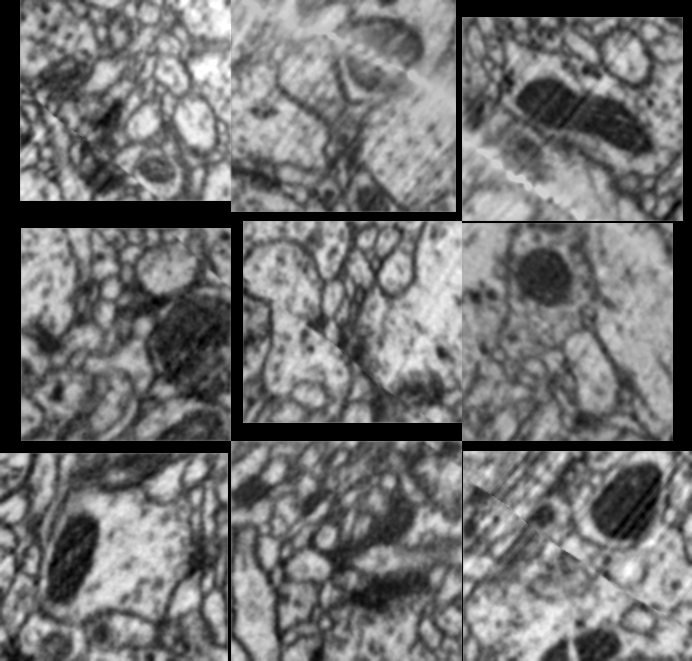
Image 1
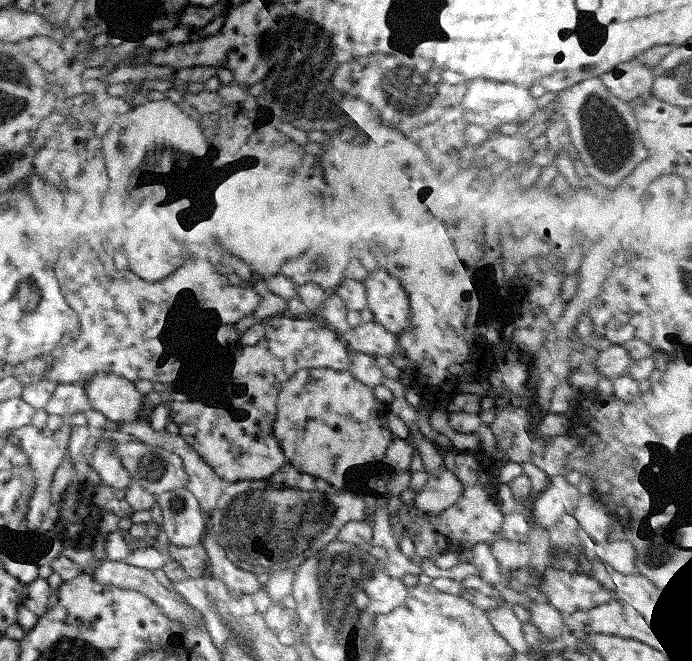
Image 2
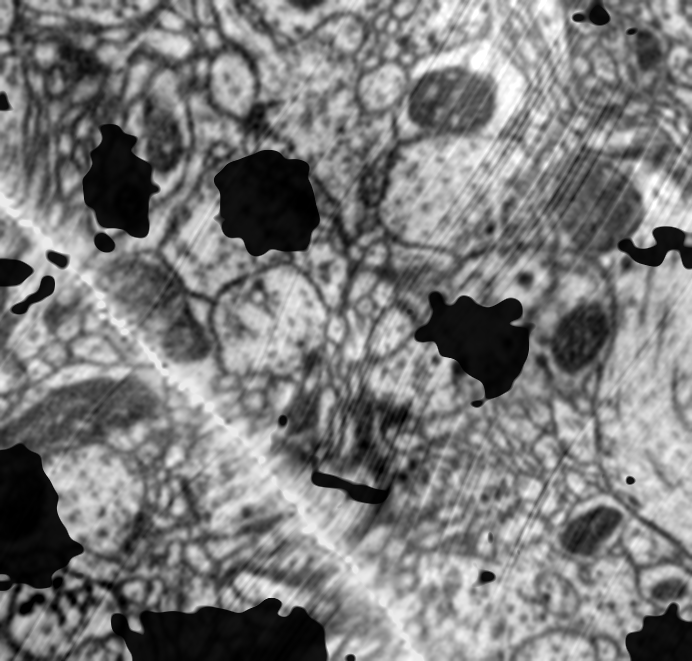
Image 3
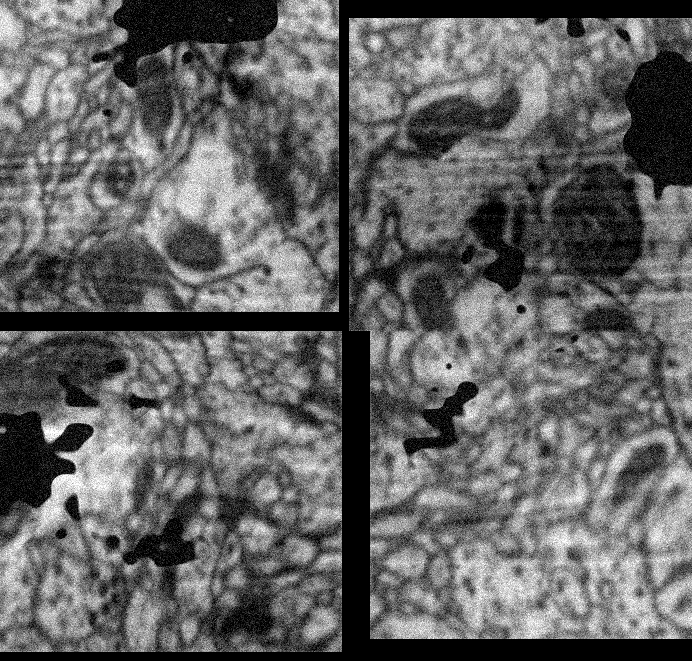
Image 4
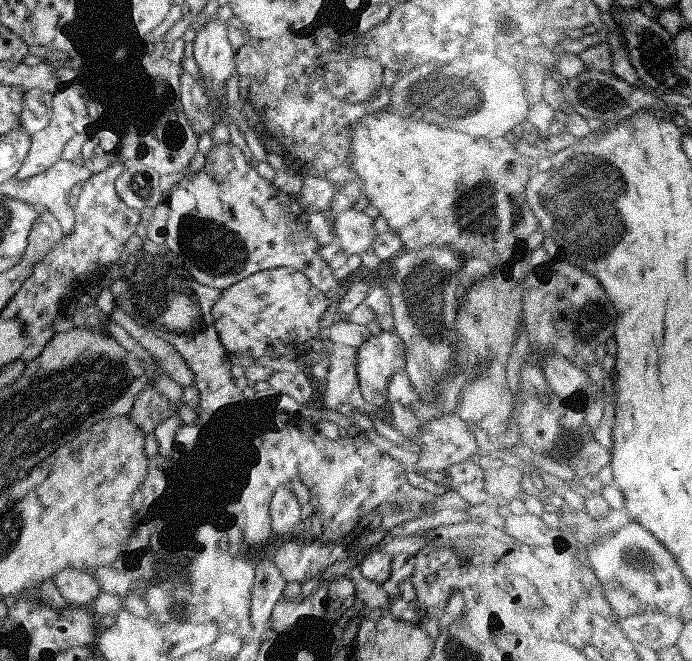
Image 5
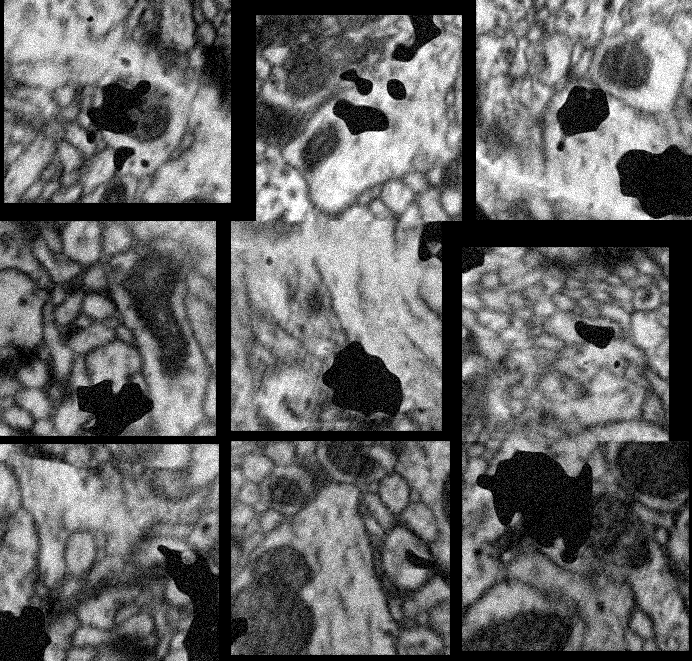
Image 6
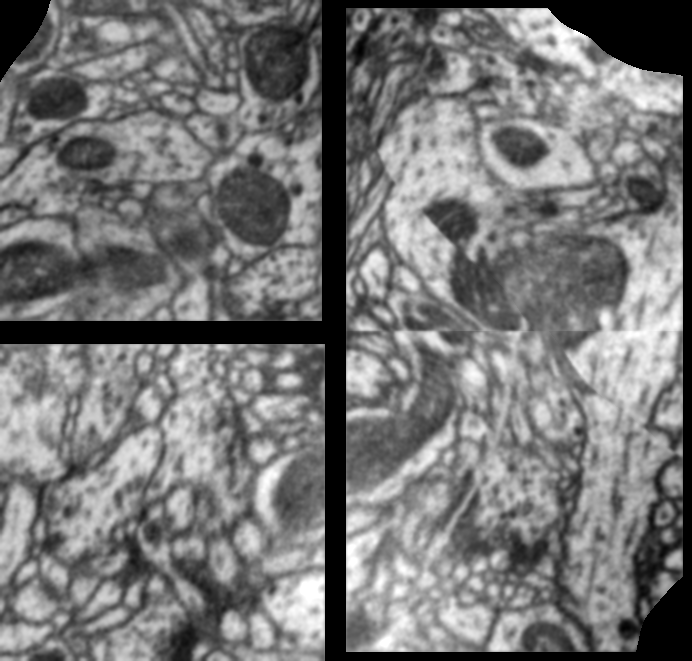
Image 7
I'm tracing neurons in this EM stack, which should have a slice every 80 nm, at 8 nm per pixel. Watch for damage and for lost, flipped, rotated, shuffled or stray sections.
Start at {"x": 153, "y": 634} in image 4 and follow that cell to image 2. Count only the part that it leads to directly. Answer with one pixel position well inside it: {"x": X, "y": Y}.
{"x": 623, "y": 656}

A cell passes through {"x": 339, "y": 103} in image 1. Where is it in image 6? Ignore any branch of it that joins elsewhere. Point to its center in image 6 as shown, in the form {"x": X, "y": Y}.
{"x": 549, "y": 60}

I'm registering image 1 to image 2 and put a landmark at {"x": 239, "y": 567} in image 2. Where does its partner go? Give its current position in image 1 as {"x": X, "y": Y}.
{"x": 151, "y": 347}

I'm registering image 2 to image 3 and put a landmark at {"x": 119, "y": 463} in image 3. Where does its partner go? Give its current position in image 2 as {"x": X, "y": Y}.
{"x": 417, "y": 605}

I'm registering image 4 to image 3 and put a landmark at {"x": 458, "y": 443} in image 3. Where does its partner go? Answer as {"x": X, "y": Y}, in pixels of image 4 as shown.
{"x": 502, "y": 416}

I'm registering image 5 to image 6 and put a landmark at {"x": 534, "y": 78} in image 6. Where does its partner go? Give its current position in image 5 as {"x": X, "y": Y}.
{"x": 332, "y": 92}

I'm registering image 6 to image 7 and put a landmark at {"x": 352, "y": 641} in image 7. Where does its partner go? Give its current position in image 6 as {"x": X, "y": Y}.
{"x": 492, "y": 371}

